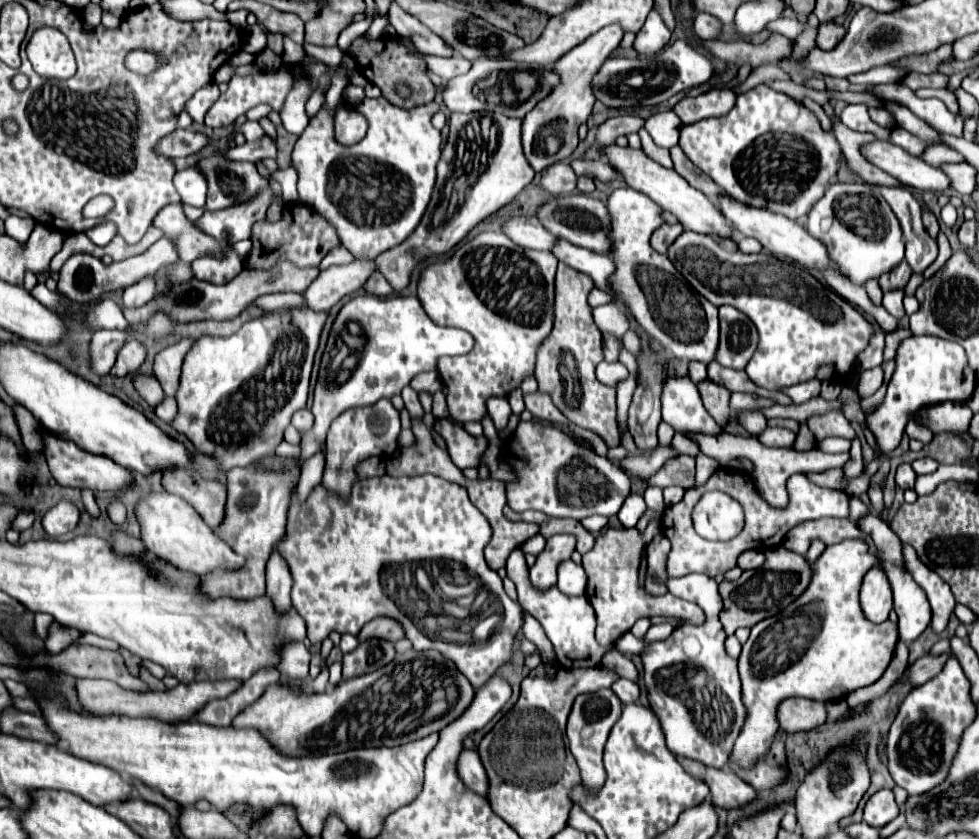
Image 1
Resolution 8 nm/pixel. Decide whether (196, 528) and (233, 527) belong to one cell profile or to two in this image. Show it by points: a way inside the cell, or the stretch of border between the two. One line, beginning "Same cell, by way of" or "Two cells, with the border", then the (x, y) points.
Two cells, with the border (243, 566), (244, 557), (240, 556), (239, 553), (234, 552), (232, 548), (230, 548), (221, 537), (219, 537), (218, 534), (213, 533), (212, 528)

